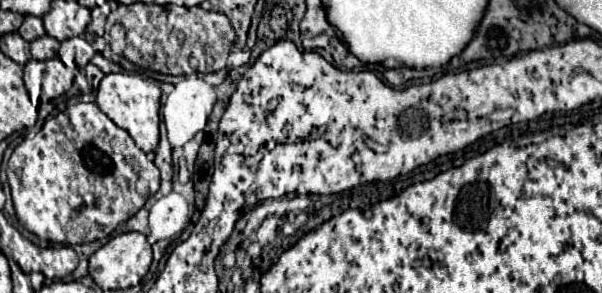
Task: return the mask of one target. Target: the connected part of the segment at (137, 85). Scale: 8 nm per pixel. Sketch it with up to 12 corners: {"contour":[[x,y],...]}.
{"contour":[[110,73],[96,104],[144,152],[156,150],[160,87]]}

